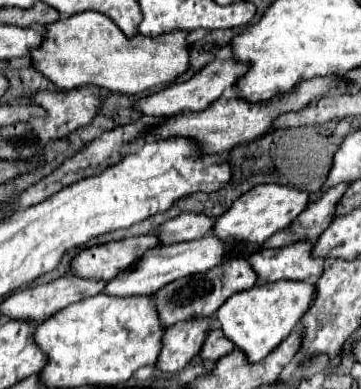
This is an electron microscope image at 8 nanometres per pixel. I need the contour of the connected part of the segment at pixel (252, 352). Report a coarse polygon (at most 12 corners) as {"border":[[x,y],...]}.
{"border":[[283,280],[227,298],[215,316],[255,364],[311,306],[315,288]]}

